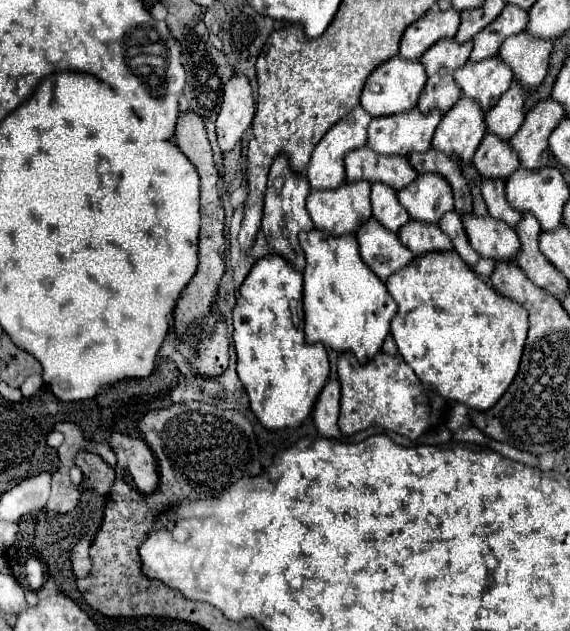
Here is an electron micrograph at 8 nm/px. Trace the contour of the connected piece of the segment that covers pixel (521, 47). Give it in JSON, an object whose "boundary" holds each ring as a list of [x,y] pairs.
{"boundary":[[[526,30],[506,38],[500,48],[500,58],[512,68],[514,78],[524,84],[526,90],[534,90],[542,84],[548,72],[548,60],[554,42],[532,36]]]}

